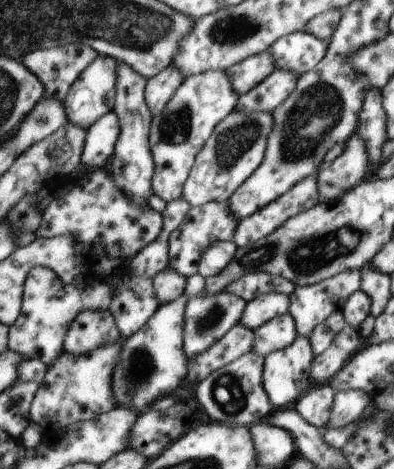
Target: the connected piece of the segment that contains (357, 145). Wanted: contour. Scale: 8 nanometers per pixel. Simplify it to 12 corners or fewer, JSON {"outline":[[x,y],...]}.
{"outline":[[355,132],[318,173],[321,202],[370,177],[367,146]]}

